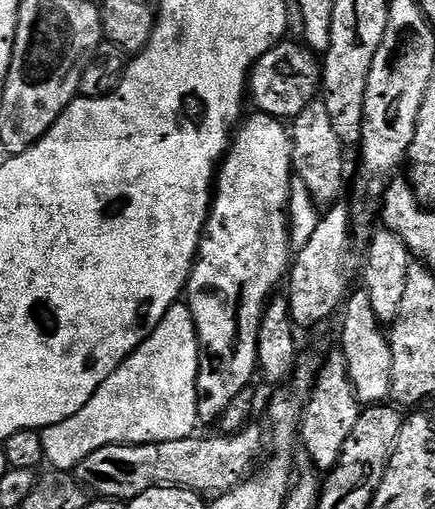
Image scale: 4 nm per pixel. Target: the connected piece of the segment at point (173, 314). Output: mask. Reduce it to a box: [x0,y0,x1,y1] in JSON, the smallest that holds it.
[40,304,201,471]

